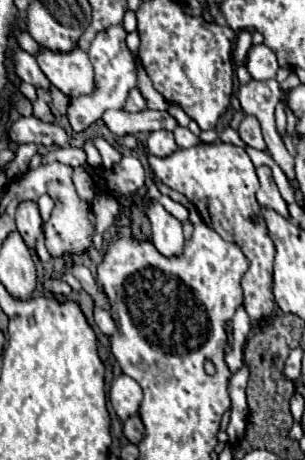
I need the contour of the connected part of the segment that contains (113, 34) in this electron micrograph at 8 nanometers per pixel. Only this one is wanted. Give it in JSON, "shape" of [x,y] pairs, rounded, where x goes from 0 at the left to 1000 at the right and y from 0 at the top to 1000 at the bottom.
{"shape":[[[397,52],[351,61],[344,70],[325,70],[292,104],[292,130],[305,139],[311,152],[311,183],[318,191],[305,200],[292,200],[292,209],[252,209],[233,213],[233,226],[220,235],[220,252],[226,265],[239,274],[246,287],[279,283],[285,274],[298,274],[318,257],[338,252],[338,243],[351,235],[403,235],[410,213],[423,204],[423,196],[449,183],[449,165],[443,165],[443,139],[436,139],[436,117],[423,113],[416,96],[410,96],[410,78],[416,70],[403,65]]]}

